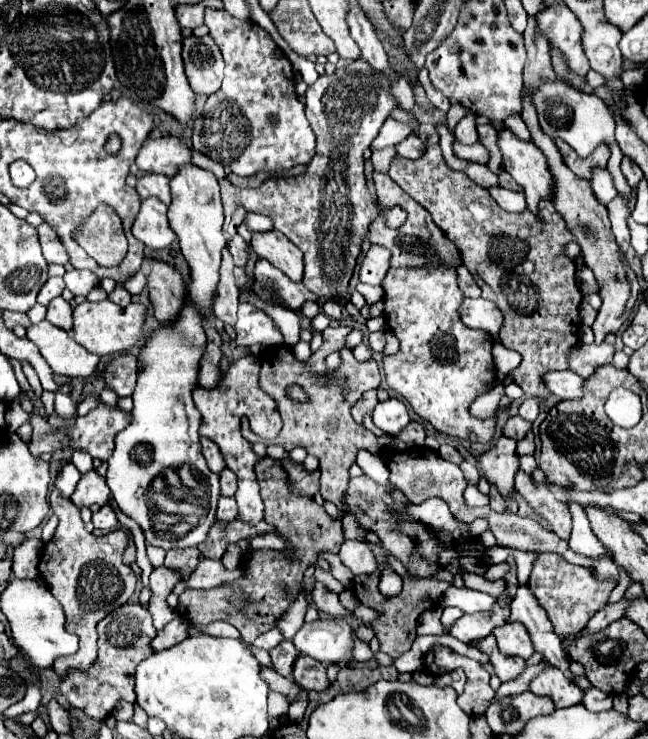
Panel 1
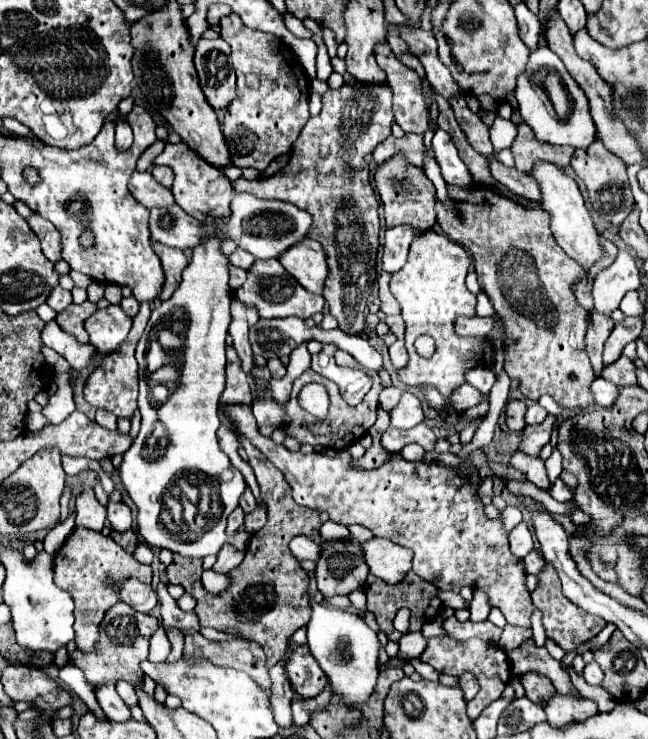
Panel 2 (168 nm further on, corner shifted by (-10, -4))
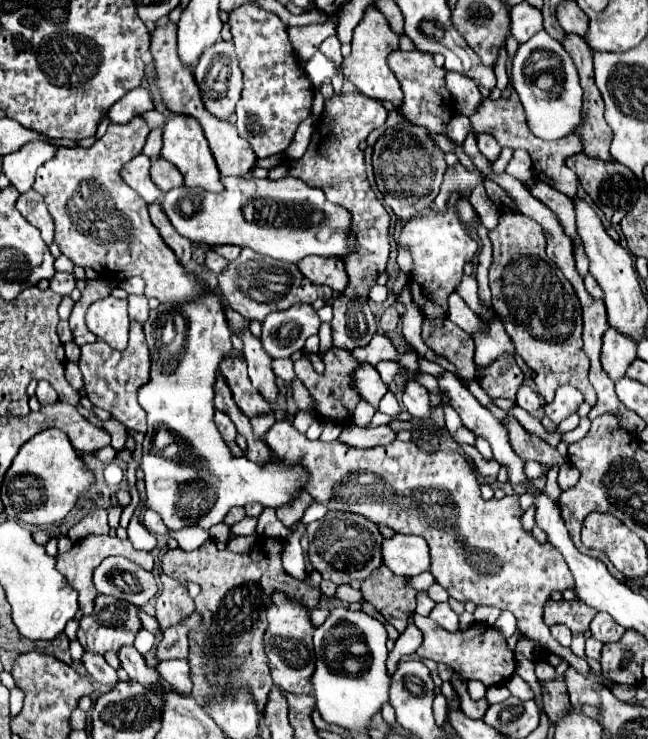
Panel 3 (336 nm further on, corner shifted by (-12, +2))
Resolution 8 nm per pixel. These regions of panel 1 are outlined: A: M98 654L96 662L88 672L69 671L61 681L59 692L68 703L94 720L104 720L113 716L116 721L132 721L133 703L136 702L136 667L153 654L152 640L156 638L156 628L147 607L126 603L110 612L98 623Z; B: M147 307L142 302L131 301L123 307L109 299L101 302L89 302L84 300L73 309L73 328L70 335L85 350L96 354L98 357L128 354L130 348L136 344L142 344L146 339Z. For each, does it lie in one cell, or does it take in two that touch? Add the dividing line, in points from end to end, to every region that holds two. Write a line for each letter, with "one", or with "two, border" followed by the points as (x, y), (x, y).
A: two, border (132, 703), (121, 700), (113, 708), (111, 715)
B: one

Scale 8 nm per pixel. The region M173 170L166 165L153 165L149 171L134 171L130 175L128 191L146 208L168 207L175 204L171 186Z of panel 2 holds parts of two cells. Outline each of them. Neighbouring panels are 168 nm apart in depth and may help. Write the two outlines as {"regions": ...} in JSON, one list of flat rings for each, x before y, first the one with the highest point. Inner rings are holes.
{"regions":[[[153,165,150,169,155,181,158,181,162,186,171,189,173,183,173,170,166,165]],[[134,171,130,175,128,191,146,208,168,207,175,204,174,195,152,176,151,171]]]}

